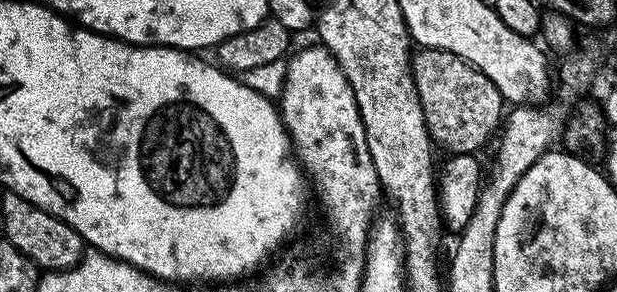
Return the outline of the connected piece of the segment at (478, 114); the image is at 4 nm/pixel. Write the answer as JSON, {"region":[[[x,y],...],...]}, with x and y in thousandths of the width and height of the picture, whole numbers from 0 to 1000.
{"region":[[[687,161],[666,192],[666,253],[673,260],[676,332],[689,387],[689,428],[707,507],[720,503],[737,538],[763,538],[804,473],[818,408],[814,318],[767,223],[726,175]]]}

